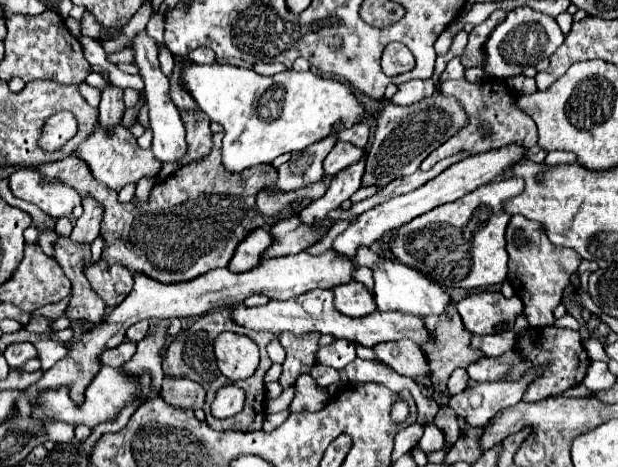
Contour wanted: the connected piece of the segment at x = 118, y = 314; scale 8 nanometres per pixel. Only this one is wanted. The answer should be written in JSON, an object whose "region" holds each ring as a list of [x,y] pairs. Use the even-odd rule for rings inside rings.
{"region":[[[329,250],[321,256],[311,256],[307,252],[301,252],[297,256],[269,258],[269,260],[263,260],[261,266],[249,272],[243,272],[243,274],[233,274],[227,268],[217,268],[213,272],[199,276],[197,280],[181,282],[181,284],[161,284],[137,272],[133,274],[135,286],[131,294],[117,308],[113,308],[109,316],[101,320],[101,324],[89,328],[81,338],[73,340],[65,358],[55,362],[55,366],[47,370],[35,386],[29,386],[29,392],[39,392],[41,388],[59,388],[61,384],[69,384],[69,394],[73,396],[73,400],[81,400],[81,396],[85,396],[85,384],[89,384],[89,380],[93,378],[93,372],[97,372],[97,368],[101,366],[99,354],[103,350],[117,348],[125,340],[125,330],[139,320],[199,316],[213,308],[227,308],[227,306],[241,304],[251,294],[267,294],[269,298],[287,300],[287,298],[301,296],[315,288],[333,288],[337,284],[351,282],[353,270],[355,270],[355,264],[351,260],[337,256],[335,252]],[[223,300],[229,300],[229,302],[223,302]]]}

